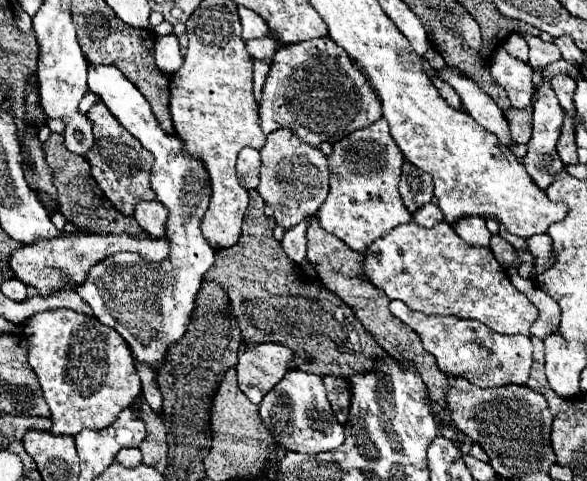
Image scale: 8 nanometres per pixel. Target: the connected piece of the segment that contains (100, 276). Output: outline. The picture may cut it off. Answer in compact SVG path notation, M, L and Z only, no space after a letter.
M90 63L88 65L88 87L92 93L96 93L106 103L106 107L112 111L112 115L154 155L154 167L150 173L150 181L152 181L156 199L162 201L170 211L166 237L172 239L174 247L172 247L172 255L164 263L144 263L144 259L140 259L140 255L136 255L136 253L116 253L116 255L104 259L102 263L94 265L88 271L86 279L82 283L76 283L76 291L84 301L88 301L88 305L92 307L92 311L100 323L116 329L126 339L126 343L132 349L132 355L138 361L150 363L156 369L164 361L164 353L168 351L168 345L176 343L186 333L186 325L188 325L190 313L194 309L194 299L200 289L202 277L214 263L214 249L210 247L210 243L204 239L204 235L200 231L200 219L204 217L204 211L208 209L208 175L204 175L204 167L200 167L200 163L196 163L194 159L184 159L184 155L180 155L180 139L176 135L168 135L160 129L160 125L156 123L156 119L150 111L148 101L142 99L140 91L134 85L130 85L130 81L124 77L124 73L116 65L92 65Z

